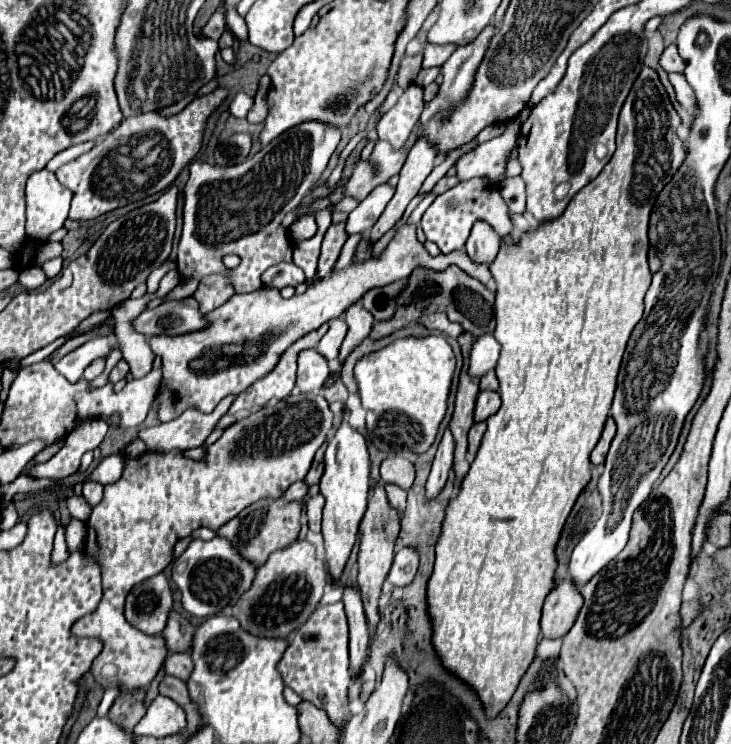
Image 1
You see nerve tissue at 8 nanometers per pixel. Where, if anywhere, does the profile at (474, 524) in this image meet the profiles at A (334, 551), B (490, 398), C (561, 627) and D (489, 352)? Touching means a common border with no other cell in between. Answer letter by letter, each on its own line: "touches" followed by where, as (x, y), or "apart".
A: apart
B: touches (498, 408)
C: touches (542, 606)
D: touches (499, 351)

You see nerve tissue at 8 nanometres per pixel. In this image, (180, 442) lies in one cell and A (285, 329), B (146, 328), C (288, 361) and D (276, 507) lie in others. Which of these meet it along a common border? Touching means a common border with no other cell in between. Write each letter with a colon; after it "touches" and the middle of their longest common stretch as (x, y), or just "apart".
A: touches (198, 409)
B: apart
C: touches (231, 403)
D: apart

